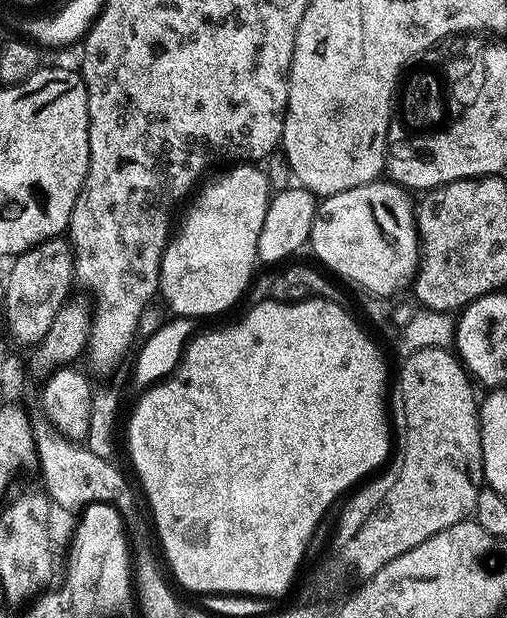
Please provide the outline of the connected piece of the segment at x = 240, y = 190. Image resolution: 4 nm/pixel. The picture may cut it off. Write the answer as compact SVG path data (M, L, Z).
M252 163L232 168L236 169L222 174L191 198L192 206L180 230L178 225L160 257L158 293L177 318L216 317L226 312L247 291L252 268L258 265L258 235L270 200L268 177Z

